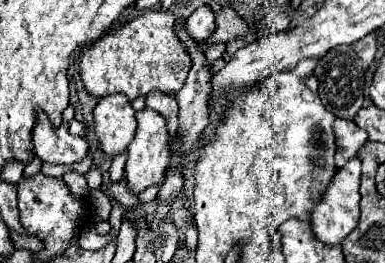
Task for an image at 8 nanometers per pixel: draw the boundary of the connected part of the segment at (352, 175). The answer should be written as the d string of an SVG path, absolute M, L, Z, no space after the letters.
M353 157L343 167L337 167L331 181L333 183L329 183L325 187L325 191L321 191L321 197L319 197L317 205L311 209L309 217L311 217L311 227L313 227L313 233L317 235L317 239L327 245L337 245L353 231L353 227L357 225L357 219L359 219L361 161L357 157Z

